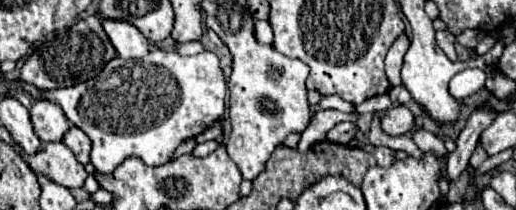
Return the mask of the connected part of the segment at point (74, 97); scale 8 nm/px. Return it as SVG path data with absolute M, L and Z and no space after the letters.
M151 51L143 59L111 59L105 69L75 87L39 91L33 85L19 83L37 99L49 99L61 105L67 119L83 129L91 139L91 163L99 173L113 173L121 161L137 157L145 165L163 165L171 153L187 139L197 137L225 111L227 83L219 69L219 57L203 51L193 57L181 57L175 51Z

